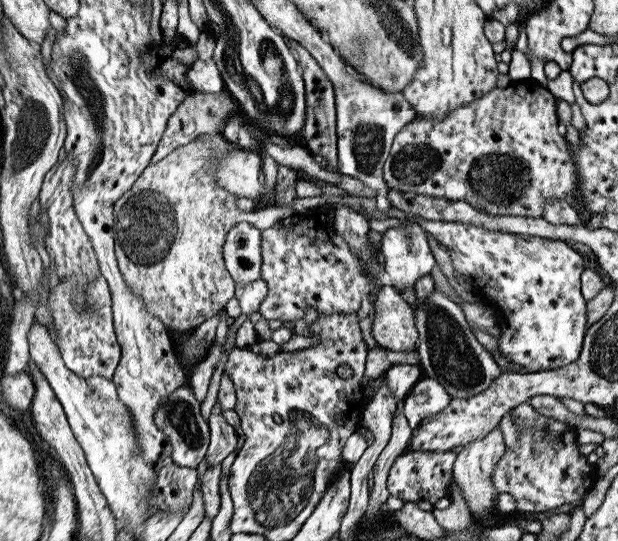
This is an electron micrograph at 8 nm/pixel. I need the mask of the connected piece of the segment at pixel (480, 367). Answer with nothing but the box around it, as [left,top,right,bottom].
[397,285,505,399]

